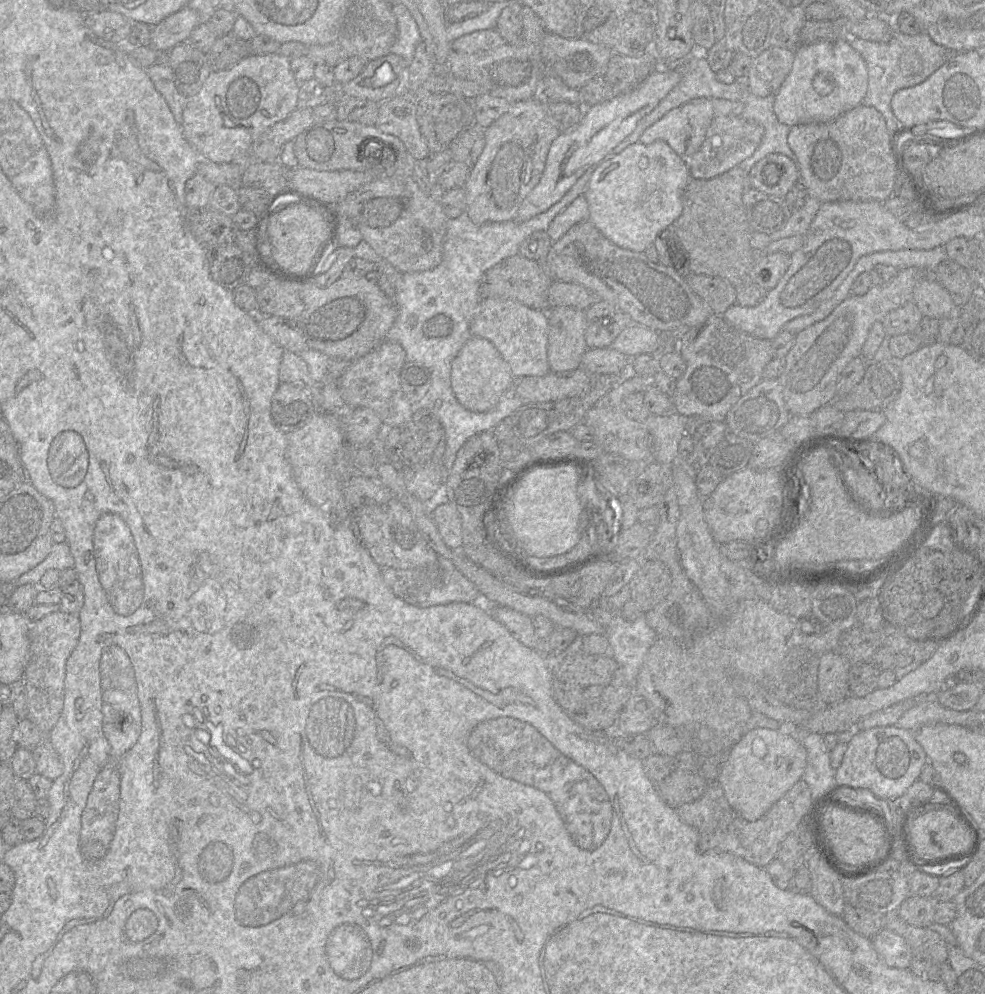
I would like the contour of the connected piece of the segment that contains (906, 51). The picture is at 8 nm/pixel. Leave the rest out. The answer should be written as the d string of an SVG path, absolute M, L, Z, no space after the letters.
M898 30L893 32L888 42L850 38L850 43L863 57L868 68L868 88L862 104L874 107L883 115L891 136L900 127L891 108L893 95L900 89L913 87L925 81L950 58L951 51L936 44L927 33L908 35Z

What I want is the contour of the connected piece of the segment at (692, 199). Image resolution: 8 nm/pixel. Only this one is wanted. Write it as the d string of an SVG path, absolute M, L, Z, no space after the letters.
M739 166L712 179L690 178L682 191L683 211L669 227L680 242L680 249L687 253L690 272L712 277L720 277L736 287L749 283L749 275L757 263L757 252L751 247L752 229L746 216L742 196L748 184L748 174Z

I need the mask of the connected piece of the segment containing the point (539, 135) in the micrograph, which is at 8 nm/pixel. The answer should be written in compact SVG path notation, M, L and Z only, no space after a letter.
M534 97L511 104L510 109L484 130L485 147L476 164L471 168L464 186L466 213L476 225L488 222L513 221L526 196L540 182L549 149L561 134L548 116L542 97Z

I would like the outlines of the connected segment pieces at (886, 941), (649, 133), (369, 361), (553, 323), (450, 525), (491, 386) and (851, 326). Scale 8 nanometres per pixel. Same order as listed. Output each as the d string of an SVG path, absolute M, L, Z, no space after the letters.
M883 928L876 935L874 935L871 938L871 940L875 951L886 965L892 968L899 968L899 969L909 968L910 963L914 958L914 956L908 944L906 943L905 939L902 936L896 934L895 932L889 929Z
M697 98L666 113L660 120L648 127L641 135L639 142L651 144L663 140L682 158L689 159L701 147L707 130L717 116L741 116L743 102L715 98Z
M384 340L373 351L351 362L344 374L337 380L341 397L353 408L372 409L383 424L390 427L402 426L411 418L414 411L400 383L400 371L405 362L405 351L402 346Z
M555 307L547 311L548 344L547 359L550 371L562 373L580 368L581 359L588 349L585 331L588 326L584 311L572 307Z
M451 502L438 505L431 513L445 545L452 550L462 547L462 520Z
M471 337L451 363L451 387L458 402L467 410L483 413L492 410L503 394L515 384L510 366L487 339Z
M917 267L899 270L897 276L885 285L873 285L866 294L850 294L825 319L816 322L795 335L795 342L785 356L783 372L777 378L785 406L791 416L812 416L821 407L836 398L836 385L844 368L861 355L871 326L892 310L913 299L915 285L929 276Z

